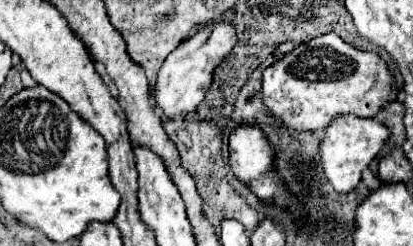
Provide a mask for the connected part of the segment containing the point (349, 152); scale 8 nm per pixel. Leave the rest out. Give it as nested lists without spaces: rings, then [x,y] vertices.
[[[339,115],[325,129],[325,137],[321,141],[321,165],[325,177],[339,193],[349,193],[361,181],[361,171],[371,163],[371,159],[381,151],[385,139],[389,137],[387,127],[377,119],[359,119],[353,115]]]

